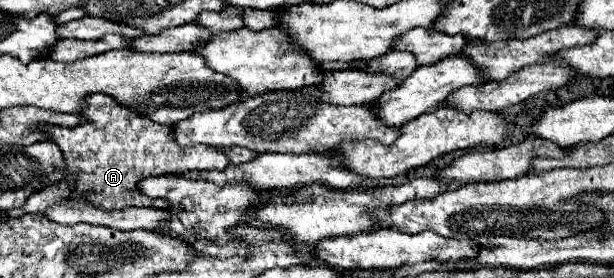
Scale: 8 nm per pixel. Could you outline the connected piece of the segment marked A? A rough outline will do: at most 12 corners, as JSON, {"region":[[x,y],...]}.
{"region":[[86,98],[88,124],[40,126],[60,146],[76,198],[168,208],[148,176],[226,168],[174,126]]}

